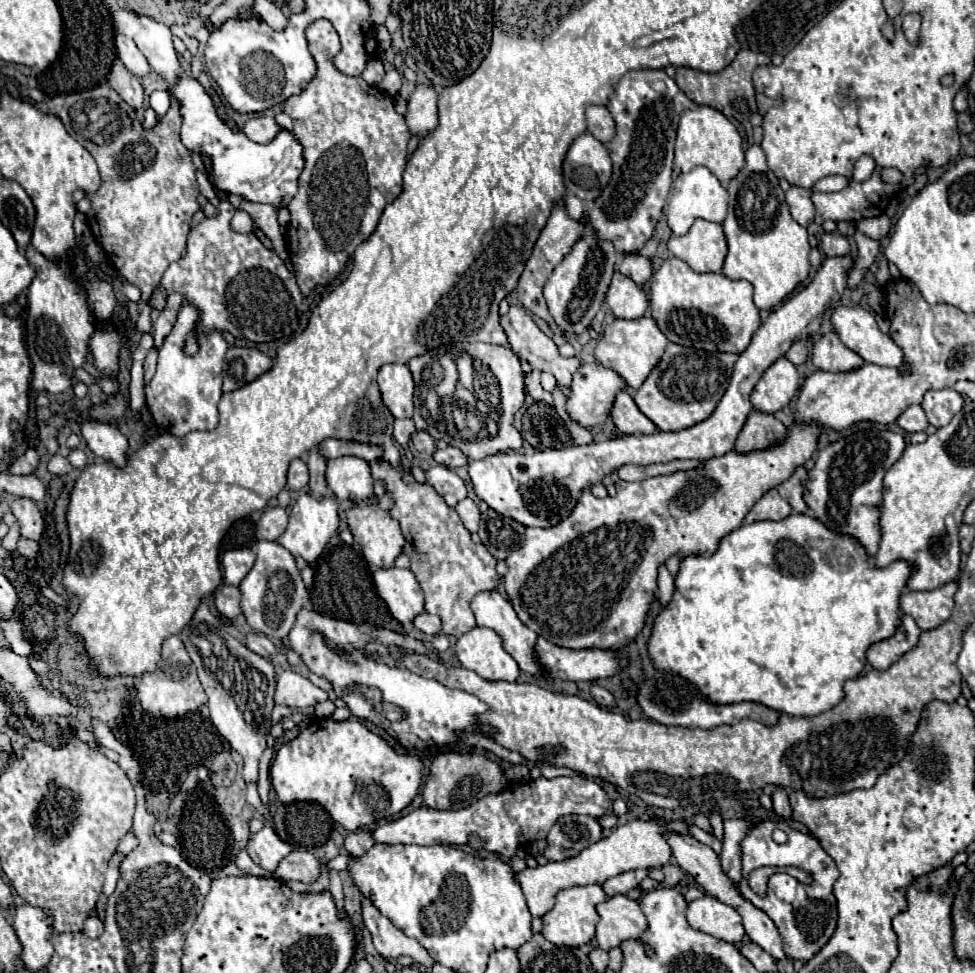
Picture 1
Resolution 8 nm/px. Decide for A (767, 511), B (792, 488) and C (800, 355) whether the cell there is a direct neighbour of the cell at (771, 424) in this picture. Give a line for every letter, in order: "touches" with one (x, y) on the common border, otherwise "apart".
A: apart
B: apart
C: apart

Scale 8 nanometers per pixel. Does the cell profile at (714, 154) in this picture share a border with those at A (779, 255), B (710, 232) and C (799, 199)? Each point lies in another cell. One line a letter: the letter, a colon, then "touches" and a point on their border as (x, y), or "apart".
A: touches (739, 170)
B: apart
C: apart

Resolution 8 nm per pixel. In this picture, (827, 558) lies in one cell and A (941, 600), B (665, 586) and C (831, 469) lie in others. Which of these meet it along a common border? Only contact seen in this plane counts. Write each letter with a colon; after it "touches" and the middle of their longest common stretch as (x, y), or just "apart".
A: touches (898, 602)
B: touches (672, 593)
C: touches (841, 534)

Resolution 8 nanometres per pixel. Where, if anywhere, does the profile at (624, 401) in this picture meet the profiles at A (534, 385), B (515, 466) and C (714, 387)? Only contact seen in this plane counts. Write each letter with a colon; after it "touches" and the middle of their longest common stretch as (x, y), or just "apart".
A: apart
B: touches (640, 434)
C: touches (642, 412)

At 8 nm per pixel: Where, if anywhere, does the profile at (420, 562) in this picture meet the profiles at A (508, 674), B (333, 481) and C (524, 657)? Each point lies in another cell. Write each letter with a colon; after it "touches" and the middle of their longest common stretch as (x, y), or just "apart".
A: touches (465, 632)
B: touches (370, 471)
C: touches (472, 599)

